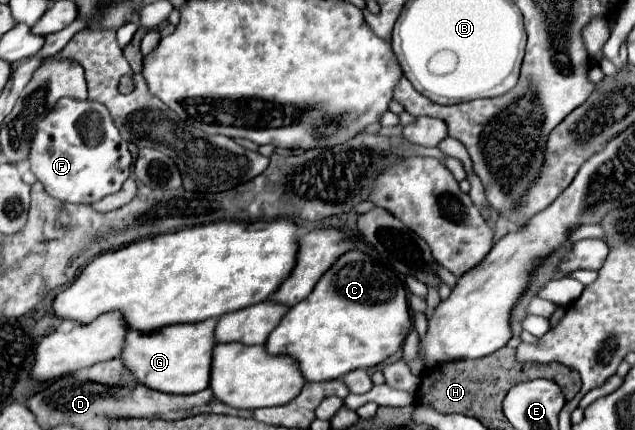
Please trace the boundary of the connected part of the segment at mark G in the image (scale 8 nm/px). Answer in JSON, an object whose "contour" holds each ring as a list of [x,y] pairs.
{"contour":[[[207,319],[189,325],[171,325],[169,329],[161,329],[161,333],[153,333],[153,337],[145,337],[145,333],[127,333],[119,359],[123,361],[123,367],[137,379],[139,385],[173,395],[197,393],[209,387],[207,383],[211,349],[215,347],[213,345],[215,323],[217,319]]]}

